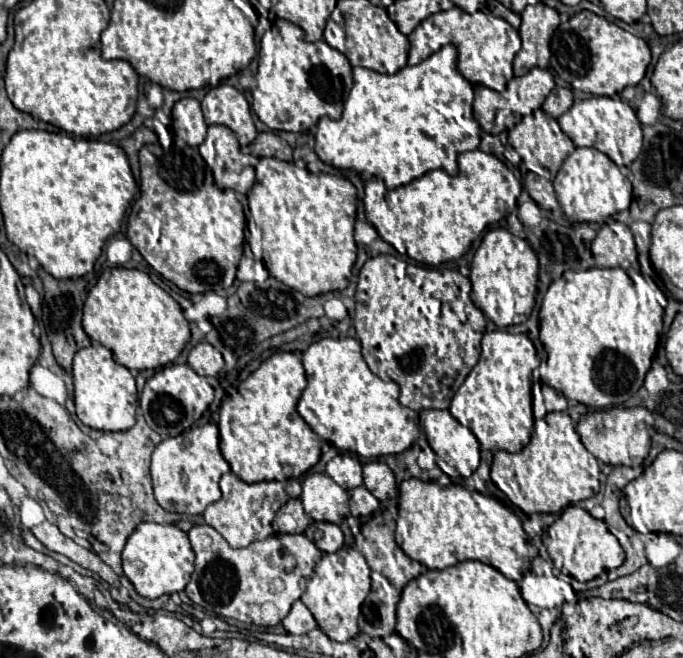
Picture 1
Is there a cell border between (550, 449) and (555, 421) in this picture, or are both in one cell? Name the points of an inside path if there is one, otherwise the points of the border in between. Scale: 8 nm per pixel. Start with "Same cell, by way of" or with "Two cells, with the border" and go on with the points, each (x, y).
Same cell, by way of (552, 435)

